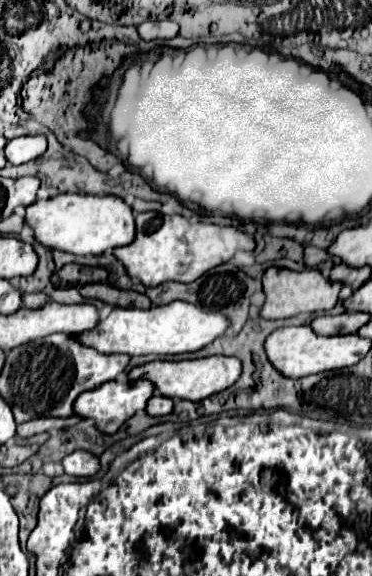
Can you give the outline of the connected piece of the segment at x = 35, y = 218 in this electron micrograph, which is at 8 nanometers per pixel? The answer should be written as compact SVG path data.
M59 194L49 200L37 200L27 206L25 222L33 226L35 238L53 250L71 252L77 256L103 254L105 250L127 246L135 238L135 214L119 196L91 194Z

